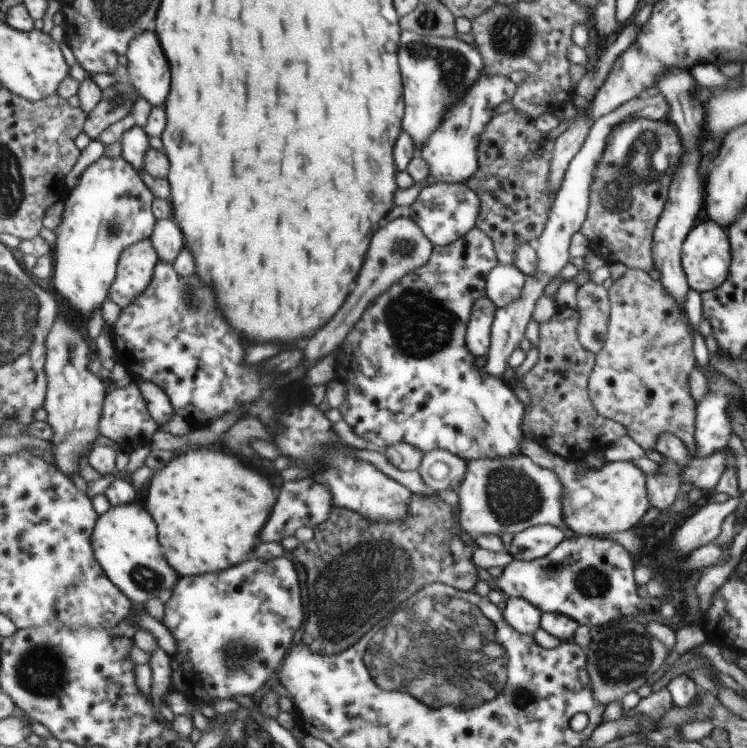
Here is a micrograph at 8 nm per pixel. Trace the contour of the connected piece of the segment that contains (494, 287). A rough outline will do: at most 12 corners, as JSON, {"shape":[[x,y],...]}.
{"shape":[[498,263],[485,294],[498,309],[520,298],[526,275]]}

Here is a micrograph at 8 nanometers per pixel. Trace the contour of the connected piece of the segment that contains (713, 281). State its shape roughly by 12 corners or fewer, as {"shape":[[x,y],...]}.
{"shape":[[701,218],[682,243],[689,287],[710,293],[731,272],[730,235]]}

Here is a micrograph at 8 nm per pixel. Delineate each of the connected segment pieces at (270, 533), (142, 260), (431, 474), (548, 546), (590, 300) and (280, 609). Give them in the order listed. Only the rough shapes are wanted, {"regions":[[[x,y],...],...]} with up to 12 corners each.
{"regions":[[[313,477],[284,481],[260,532],[280,542],[328,520],[332,492]],[[150,238],[127,248],[111,298],[123,309],[151,287],[160,261]],[[448,452],[424,453],[417,471],[434,491],[457,491],[468,461]],[[552,524],[514,535],[507,552],[533,561],[550,554],[564,538]],[[590,281],[577,288],[579,340],[597,353],[606,342],[609,292]],[[294,564],[183,577],[163,620],[198,712],[251,698],[304,622]]]}

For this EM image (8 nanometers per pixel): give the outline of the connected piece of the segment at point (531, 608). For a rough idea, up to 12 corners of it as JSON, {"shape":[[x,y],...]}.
{"shape":[[509,597],[504,620],[520,634],[540,628],[540,608]]}

